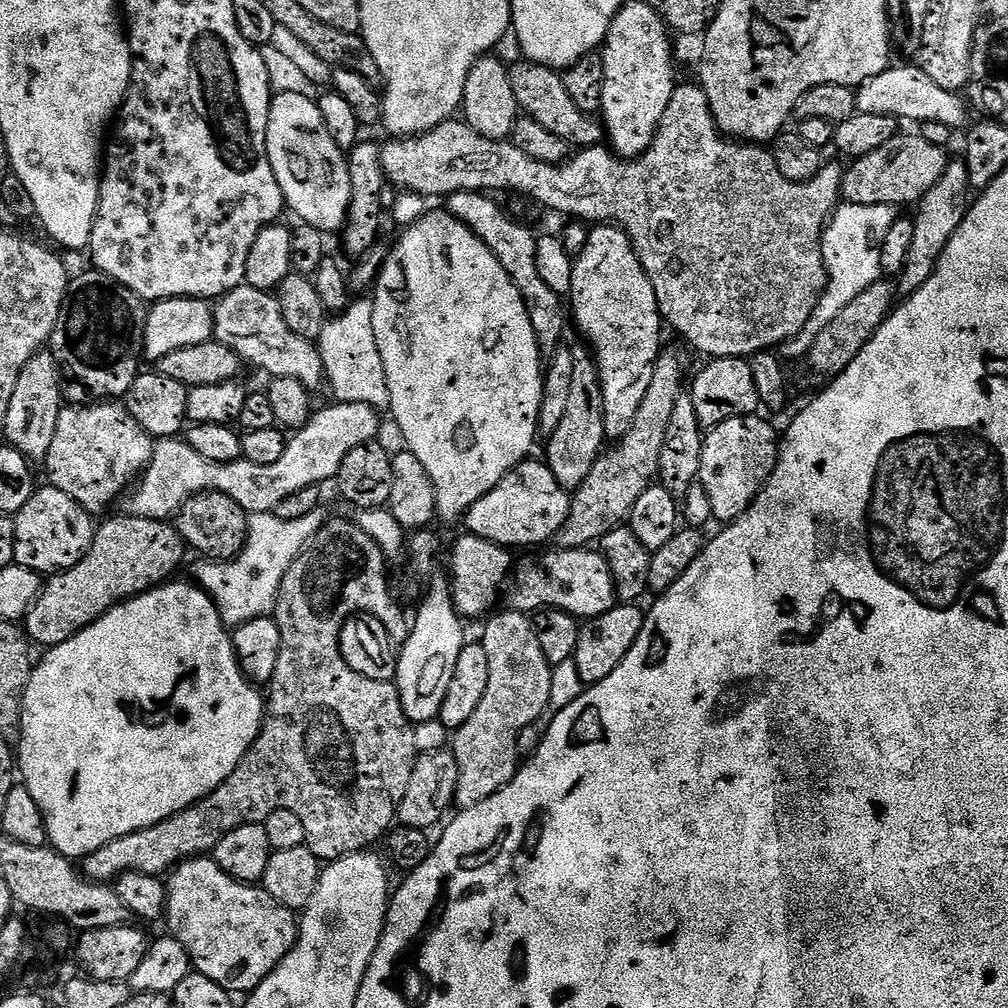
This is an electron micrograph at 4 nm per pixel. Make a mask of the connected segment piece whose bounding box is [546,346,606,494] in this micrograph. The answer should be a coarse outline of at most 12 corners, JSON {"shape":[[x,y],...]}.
{"shape":[[573,347],[566,411],[546,463],[569,494],[606,448],[600,371]]}

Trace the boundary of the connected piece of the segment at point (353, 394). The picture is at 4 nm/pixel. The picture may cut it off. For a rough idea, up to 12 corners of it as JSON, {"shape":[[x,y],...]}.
{"shape":[[371,299],[351,301],[318,341],[342,404],[391,405]]}

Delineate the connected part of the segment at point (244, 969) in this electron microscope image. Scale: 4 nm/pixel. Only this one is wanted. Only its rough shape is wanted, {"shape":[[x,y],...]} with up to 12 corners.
{"shape":[[193,858],[166,880],[167,931],[197,972],[251,994],[298,916]]}

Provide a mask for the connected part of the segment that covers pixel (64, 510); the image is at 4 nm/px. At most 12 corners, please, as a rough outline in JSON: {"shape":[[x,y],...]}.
{"shape":[[37,487],[15,513],[14,561],[78,566],[96,528],[70,494]]}

